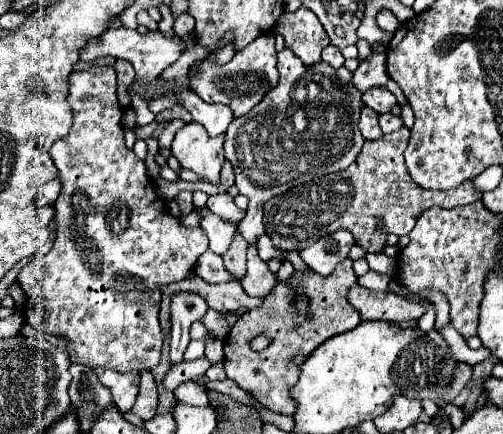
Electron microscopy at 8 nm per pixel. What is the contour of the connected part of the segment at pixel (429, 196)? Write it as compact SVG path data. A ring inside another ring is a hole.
M405 127L395 133L383 135L377 141L367 141L357 161L349 169L331 173L329 177L317 177L317 181L309 181L297 191L287 191L269 199L263 205L263 225L273 245L281 251L299 251L329 233L349 229L361 249L365 249L367 253L381 253L387 241L387 233L411 233L417 217L425 209L435 207L437 203L443 209L453 209L481 199L481 193L475 189L473 181L465 181L465 185L459 185L451 191L421 189L405 169L403 151L407 147L407 141L409 131ZM377 221L383 221L383 227L377 229Z

